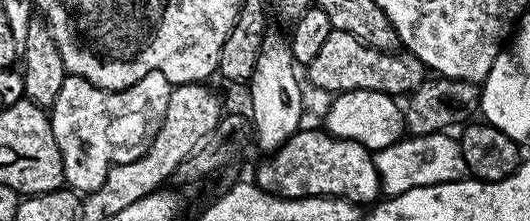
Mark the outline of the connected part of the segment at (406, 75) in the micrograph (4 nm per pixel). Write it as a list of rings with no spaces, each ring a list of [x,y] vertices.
[[[334,31],[327,37],[315,61],[307,64],[309,79],[321,91],[378,91],[384,95],[405,97],[427,79],[427,68],[414,55],[380,51],[360,43],[351,33]]]

